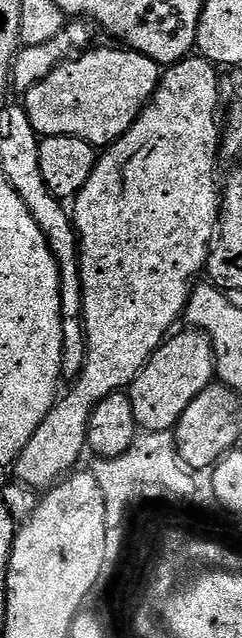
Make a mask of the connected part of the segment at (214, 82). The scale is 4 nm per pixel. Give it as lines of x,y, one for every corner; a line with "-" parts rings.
191,54
178,64
171,64
163,71
161,80
158,81
158,90
150,103
143,108
138,116
138,121
134,123
124,133
119,140
115,140
99,155
98,163
95,164
88,182
80,189
77,196
73,197
72,219
73,226
78,235
79,246
79,270
82,272
83,284
83,326
86,328
87,358
84,362
82,375
73,383
74,389
70,393
63,395
54,401
54,408
36,426
36,434
24,446
22,453
18,455
16,461
17,479
22,483
39,490
49,490
58,483
59,480
70,475
79,467
78,459
88,448
88,437
90,435
90,416
94,412
101,400
108,398
113,392
120,392
129,389
135,378
144,370
146,363
152,358
154,351
161,346
162,341
171,335
173,326
177,320
183,319
186,311
186,303
190,301
192,282
203,275
210,259
210,249
216,239
218,222
220,219
220,184
214,181
214,171
218,168
218,158
220,160
220,120
218,124
218,107
222,104
222,92
218,89
219,69
210,61
202,59
197,54

